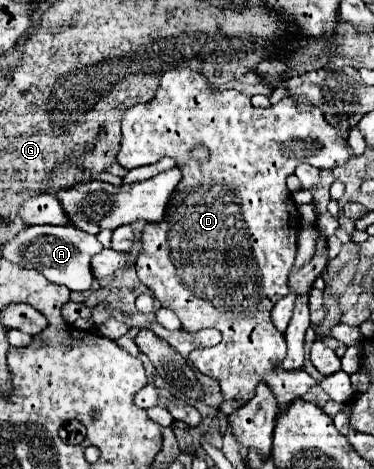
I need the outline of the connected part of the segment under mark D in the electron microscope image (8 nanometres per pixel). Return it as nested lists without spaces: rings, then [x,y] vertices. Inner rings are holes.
[[[180,67],[162,75],[152,101],[140,103],[124,113],[122,147],[116,161],[124,169],[134,169],[156,163],[164,155],[176,159],[182,179],[170,195],[164,219],[160,223],[146,223],[142,231],[142,249],[136,259],[138,279],[152,291],[162,307],[172,309],[180,317],[184,331],[196,333],[206,327],[222,331],[222,343],[195,349],[189,358],[200,373],[220,383],[224,401],[248,403],[256,395],[256,387],[266,383],[278,401],[278,413],[284,413],[294,399],[316,385],[306,371],[284,371],[280,367],[286,357],[286,341],[270,321],[272,307],[290,291],[288,273],[296,259],[296,235],[300,231],[300,215],[288,196],[292,194],[286,179],[300,163],[310,163],[320,169],[344,165],[350,157],[350,145],[324,121],[318,109],[302,113],[294,109],[294,101],[288,97],[268,109],[256,109],[240,91],[214,89],[202,73]],[[194,147],[206,147],[210,153],[208,159],[192,159],[190,151]]]

